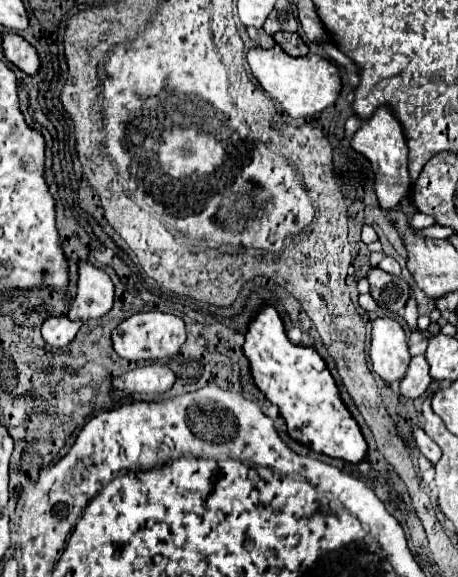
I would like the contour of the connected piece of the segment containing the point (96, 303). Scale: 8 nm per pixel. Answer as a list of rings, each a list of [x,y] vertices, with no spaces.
[[[79,262],[77,296],[67,312],[69,320],[95,320],[113,308],[115,288],[107,272],[89,262]]]

